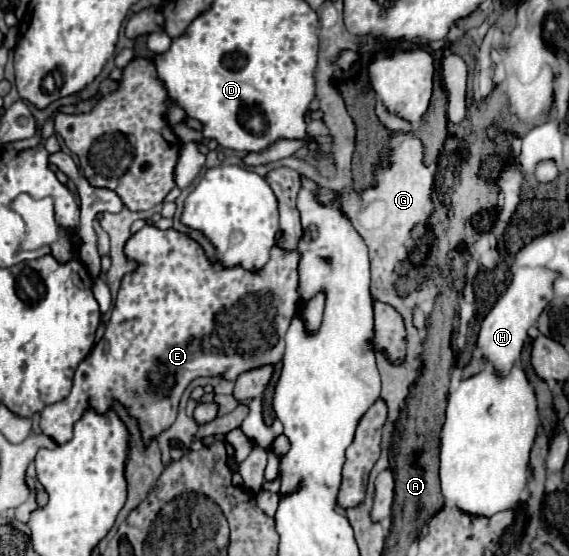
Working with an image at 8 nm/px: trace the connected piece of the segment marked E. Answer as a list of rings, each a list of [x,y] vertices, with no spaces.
[[[145,225],[129,239],[127,257],[139,261],[139,269],[123,277],[103,339],[91,355],[79,363],[69,397],[55,405],[47,405],[41,411],[39,427],[57,443],[67,443],[71,439],[73,423],[87,407],[105,413],[113,401],[121,401],[129,413],[139,419],[143,439],[149,441],[175,421],[179,399],[193,379],[221,375],[235,381],[239,373],[267,363],[275,365],[283,357],[285,331],[289,329],[299,303],[297,251],[283,257],[275,245],[275,249],[271,249],[269,263],[259,273],[223,269],[219,263],[209,263],[203,249],[187,235],[173,229],[159,231],[155,225]]]

